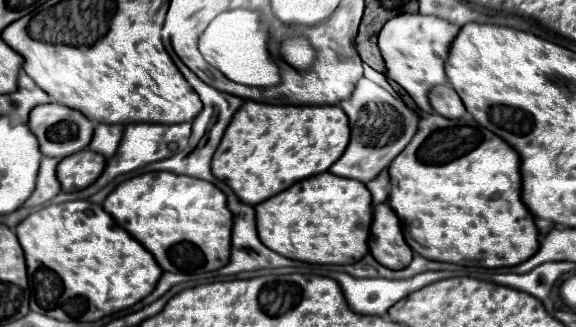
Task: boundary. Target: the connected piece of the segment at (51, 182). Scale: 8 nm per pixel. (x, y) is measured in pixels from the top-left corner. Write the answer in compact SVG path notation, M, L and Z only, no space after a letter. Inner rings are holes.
M42 158L34 194L26 200L24 206L28 206L28 208L42 206L42 204L46 204L48 200L52 200L52 198L60 192L60 182L58 182L58 178L56 178L56 166L58 166L58 162L60 162L60 160Z

